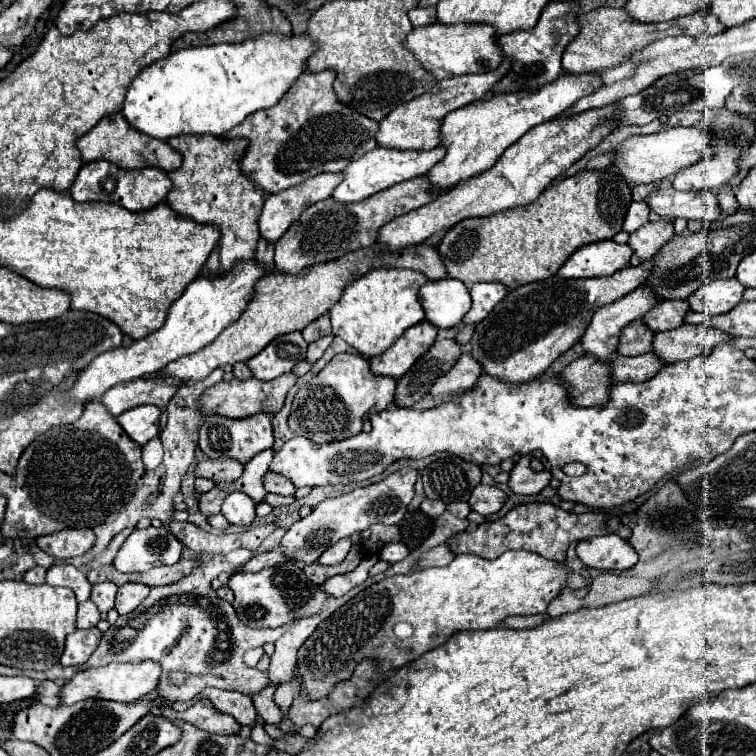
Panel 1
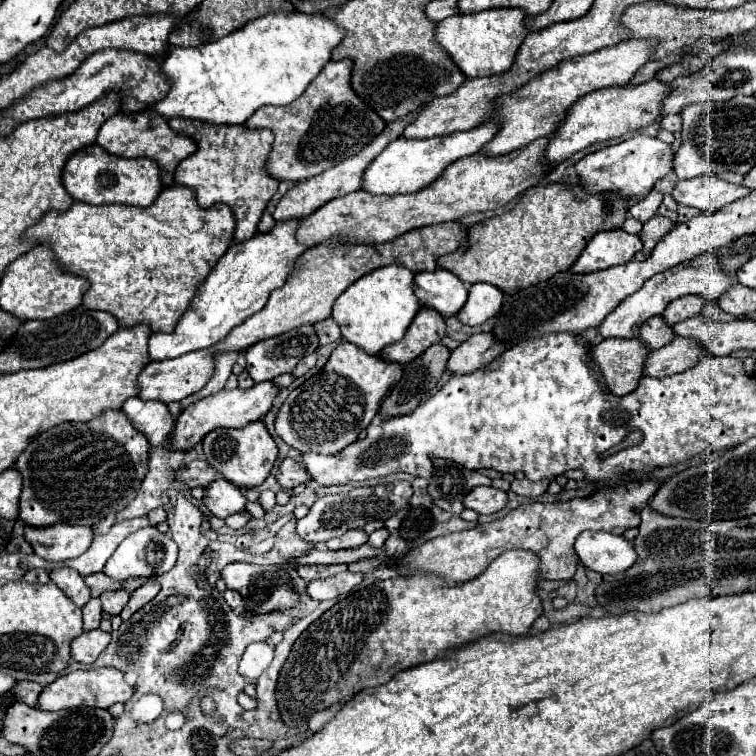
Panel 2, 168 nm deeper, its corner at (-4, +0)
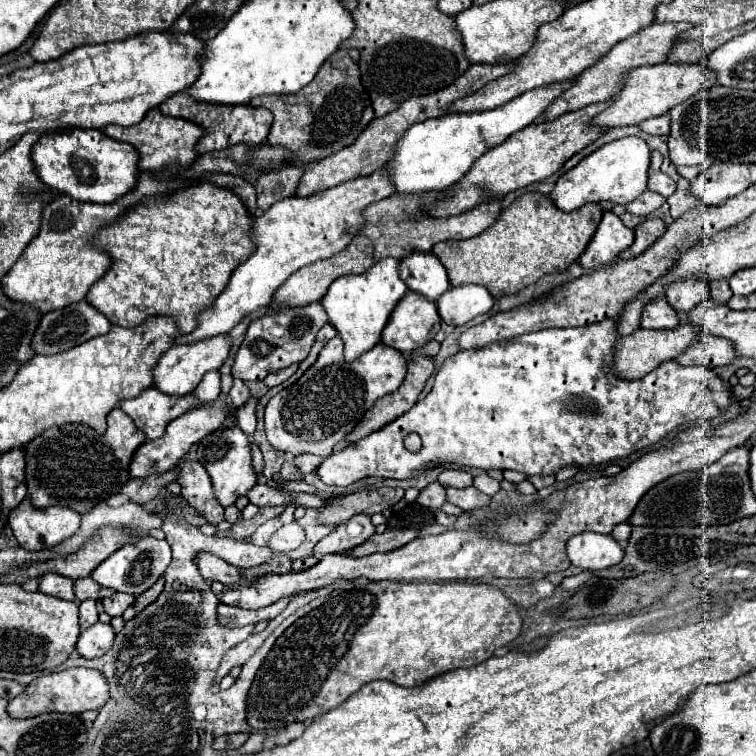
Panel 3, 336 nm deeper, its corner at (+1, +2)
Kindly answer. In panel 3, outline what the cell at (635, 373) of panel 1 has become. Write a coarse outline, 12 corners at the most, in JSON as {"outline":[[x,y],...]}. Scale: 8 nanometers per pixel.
{"outline":[[705,334],[677,362],[727,366],[737,356],[725,338]]}

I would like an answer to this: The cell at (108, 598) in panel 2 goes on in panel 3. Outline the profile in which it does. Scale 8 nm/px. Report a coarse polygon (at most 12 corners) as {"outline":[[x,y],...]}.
{"outline":[[113,594],[103,598],[109,616],[123,616],[135,602],[131,594]]}

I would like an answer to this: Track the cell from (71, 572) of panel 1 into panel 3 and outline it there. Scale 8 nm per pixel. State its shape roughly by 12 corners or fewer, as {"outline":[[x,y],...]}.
{"outline":[[45,574],[39,592],[75,600],[73,580],[59,574]]}

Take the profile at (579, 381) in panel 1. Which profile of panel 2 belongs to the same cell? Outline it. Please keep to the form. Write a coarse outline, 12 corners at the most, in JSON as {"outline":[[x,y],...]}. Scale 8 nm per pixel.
{"outline":[[610,338],[590,354],[606,388],[636,388],[648,352],[638,338]]}

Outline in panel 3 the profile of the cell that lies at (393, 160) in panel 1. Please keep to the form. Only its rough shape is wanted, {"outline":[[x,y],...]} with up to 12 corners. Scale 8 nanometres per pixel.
{"outline":[[569,88],[411,126],[385,164],[397,192],[445,190]]}

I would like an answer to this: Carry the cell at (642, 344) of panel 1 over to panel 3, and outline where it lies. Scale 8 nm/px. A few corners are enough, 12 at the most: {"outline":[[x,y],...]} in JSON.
{"outline":[[665,296],[645,304],[641,328],[661,330],[679,324]]}

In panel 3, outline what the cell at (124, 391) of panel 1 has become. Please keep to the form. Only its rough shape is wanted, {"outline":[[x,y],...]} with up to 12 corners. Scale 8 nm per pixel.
{"outline":[[229,334],[171,346],[155,388],[185,396],[229,356]]}

